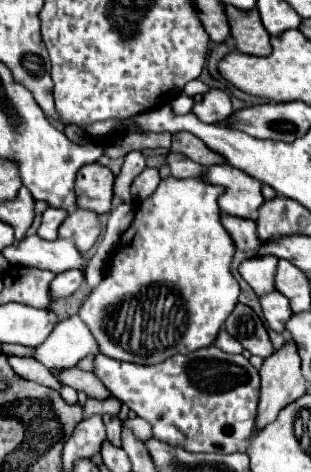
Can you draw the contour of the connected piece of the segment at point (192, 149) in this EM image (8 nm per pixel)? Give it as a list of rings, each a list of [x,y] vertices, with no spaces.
[[[177,132],[177,136],[173,136],[171,150],[183,152],[185,156],[189,156],[193,162],[197,162],[201,166],[213,166],[213,164],[223,164],[225,162],[219,154],[205,148],[203,140],[197,140],[197,136],[187,134],[187,132]]]

